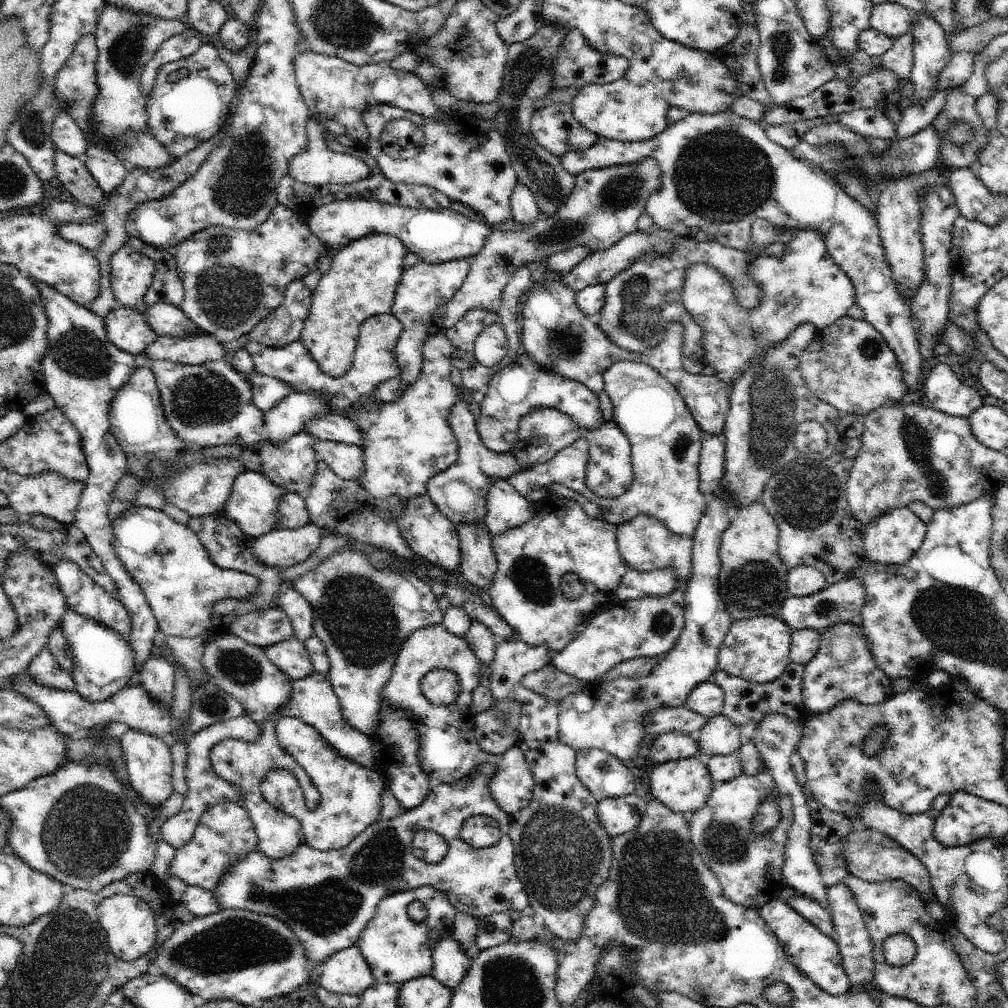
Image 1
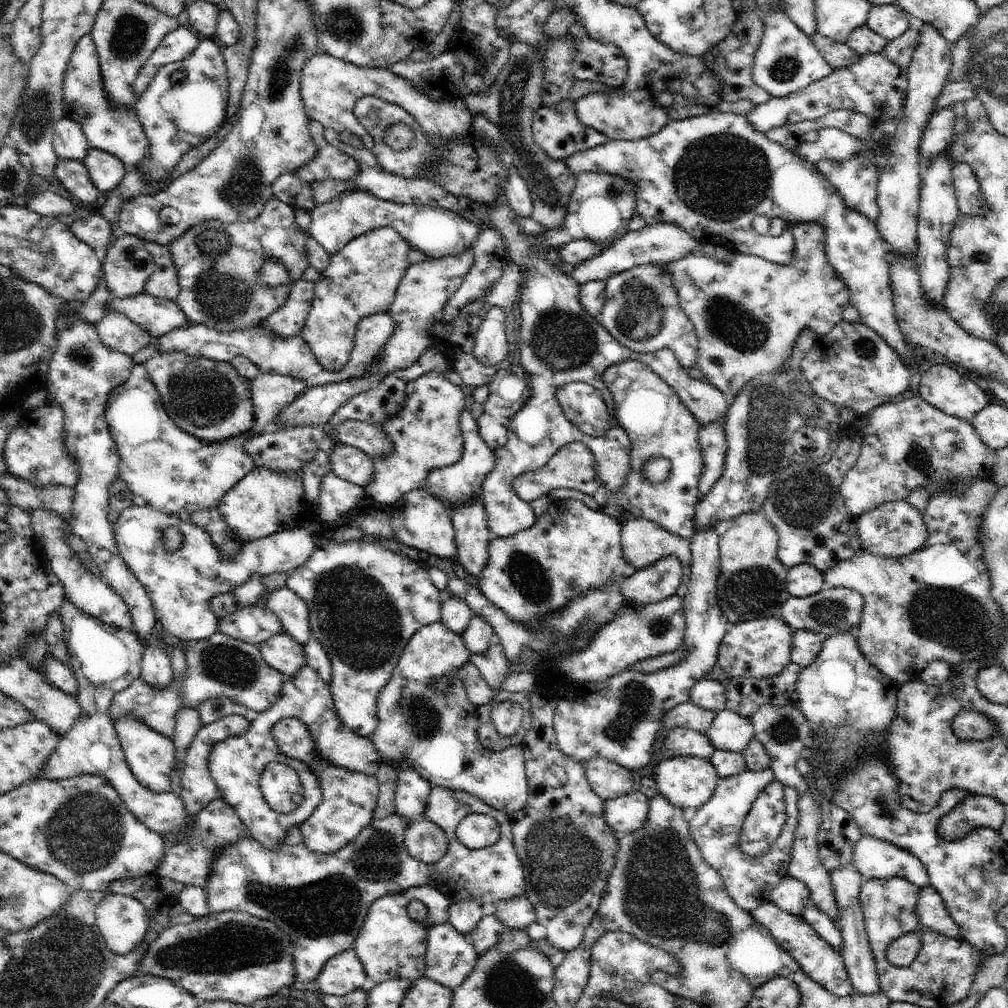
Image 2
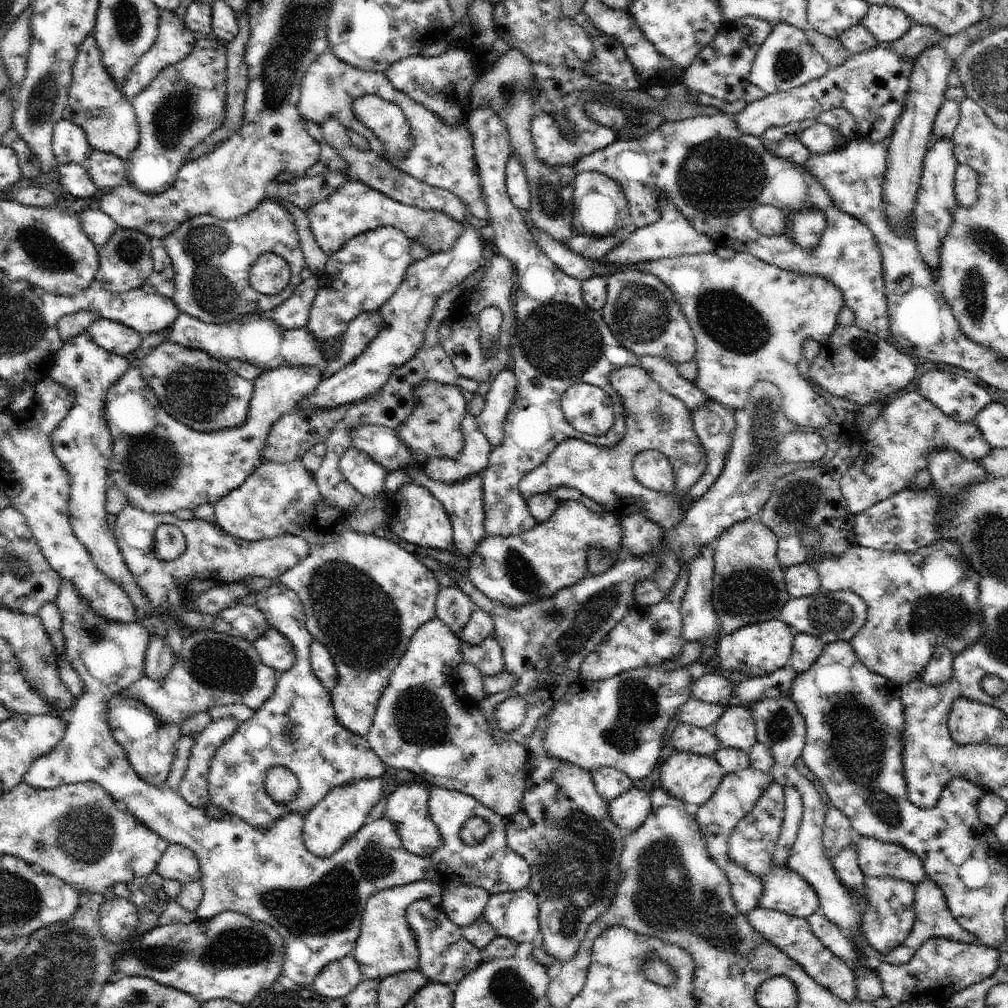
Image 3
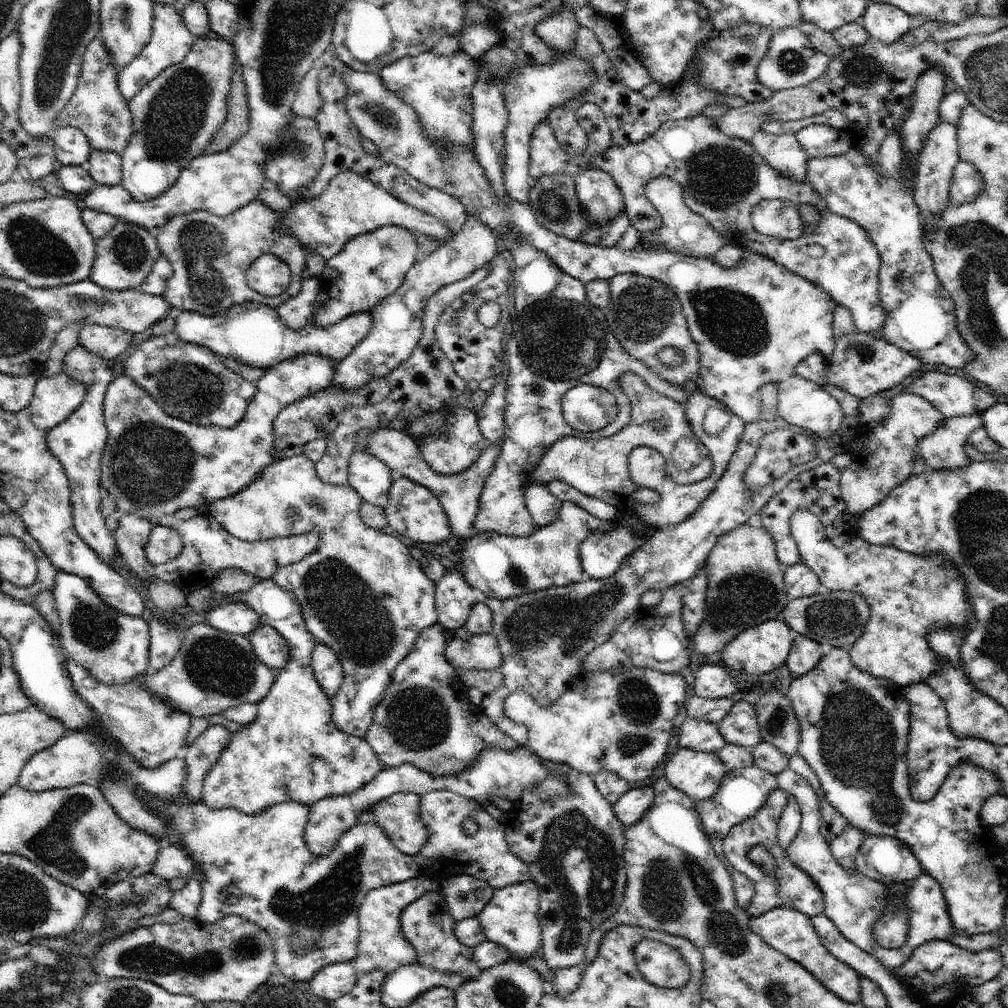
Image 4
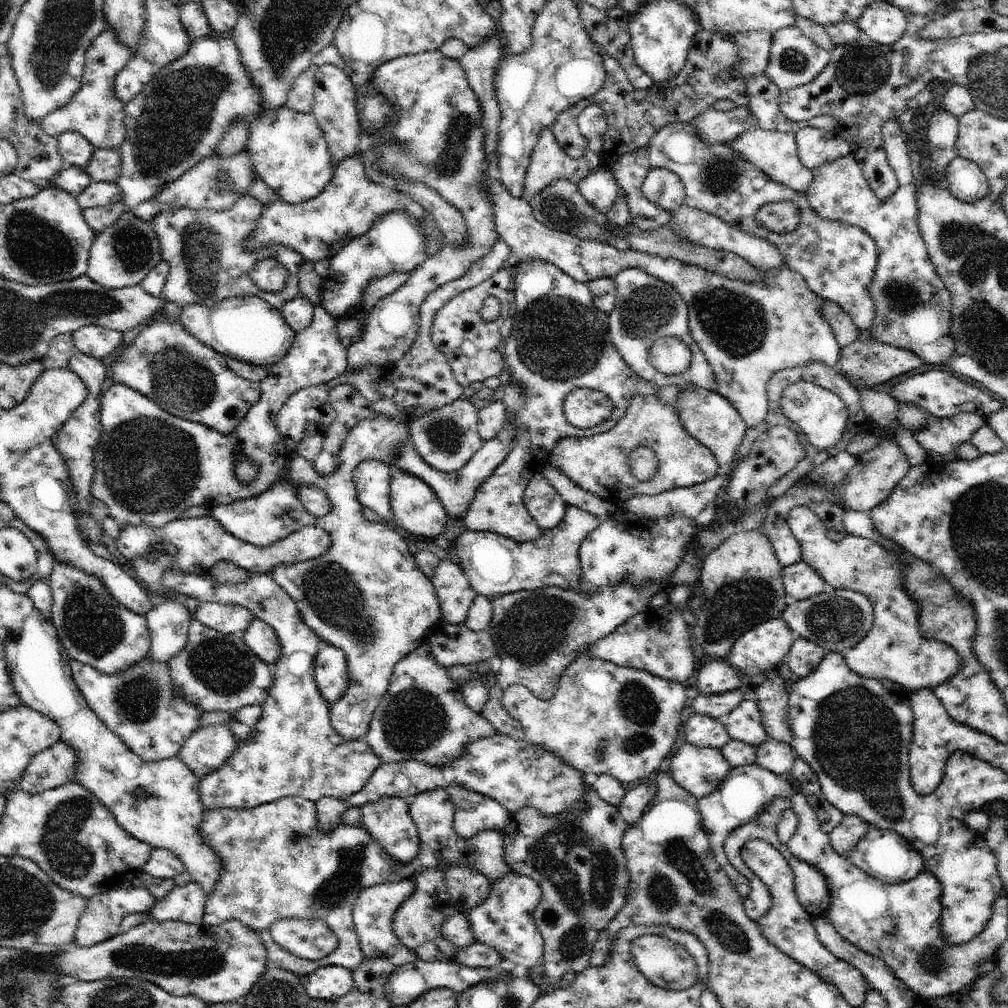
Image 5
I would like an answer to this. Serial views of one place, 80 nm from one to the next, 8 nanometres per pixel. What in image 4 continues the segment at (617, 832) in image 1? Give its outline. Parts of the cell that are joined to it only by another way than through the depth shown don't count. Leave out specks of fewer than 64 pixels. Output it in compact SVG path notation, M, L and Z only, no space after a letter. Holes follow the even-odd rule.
M653 787L631 788L612 805L614 814L625 827L631 827L650 813L654 797Z

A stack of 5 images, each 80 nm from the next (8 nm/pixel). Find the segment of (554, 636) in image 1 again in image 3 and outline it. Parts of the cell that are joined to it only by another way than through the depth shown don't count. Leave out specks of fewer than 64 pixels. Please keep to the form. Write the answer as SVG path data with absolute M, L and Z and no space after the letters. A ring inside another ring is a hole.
M559 501L548 520L536 523L528 532L509 537L487 536L476 549L469 561L468 578L490 600L499 602L508 608L530 605L536 601L556 597L562 589L578 585L589 576L587 569L588 551L603 549L610 559L622 561L624 550L621 543L623 530L620 518L612 513L598 513L586 508L580 501Z

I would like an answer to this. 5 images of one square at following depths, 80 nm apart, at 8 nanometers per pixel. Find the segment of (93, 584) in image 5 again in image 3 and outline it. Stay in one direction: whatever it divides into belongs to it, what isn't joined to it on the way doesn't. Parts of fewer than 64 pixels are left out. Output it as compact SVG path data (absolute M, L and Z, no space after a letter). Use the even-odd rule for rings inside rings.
M62 579L61 583L62 587L54 603L60 609L62 617L65 656L84 684L83 693L76 698L70 708L68 724L62 740L46 756L40 757L32 764L23 778L24 782L37 789L97 782L120 802L122 807L160 838L166 839L169 843L184 845L195 852L201 866L199 883L204 889L203 899L196 910L198 918L208 920L224 911L236 911L249 916L252 920L269 924L282 935L289 948L289 954L283 958L283 974L288 984L310 988L318 973L329 962L352 953L356 939L361 933L361 918L365 904L373 894L384 889L396 887L399 884L406 886L421 880L436 883L444 891L469 886L480 887L490 895L511 893L527 888L531 877L529 864L526 864L524 858L508 846L505 829L508 824L507 817L494 814L491 808L484 806L473 796L457 790L449 791L436 786L430 788L429 815L443 836L443 846L431 857L421 857L408 852L400 844L396 826L388 817L367 821L332 856L317 857L303 844L305 818L298 813L284 815L284 818L277 820L268 831L259 831L230 812L221 819L210 819L205 813L205 808L190 806L177 791L167 786L158 789L145 783L132 768L125 750L110 730L109 701L145 675L145 654L151 636L138 621L124 624L99 617L81 598L72 582ZM122 676L124 676L124 686L110 686ZM474 815L484 817L493 829L481 843L468 846L462 842L459 832L462 823Z

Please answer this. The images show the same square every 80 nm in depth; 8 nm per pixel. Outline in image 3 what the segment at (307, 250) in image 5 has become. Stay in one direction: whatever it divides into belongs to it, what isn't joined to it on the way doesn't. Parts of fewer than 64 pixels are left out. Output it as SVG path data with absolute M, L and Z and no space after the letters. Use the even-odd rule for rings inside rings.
M350 181L325 201L316 203L305 212L318 246L328 256L338 252L355 236L386 225L400 229L412 242L419 241L430 254L448 252L465 231L465 222L458 222L448 213L399 203L384 193L356 181Z

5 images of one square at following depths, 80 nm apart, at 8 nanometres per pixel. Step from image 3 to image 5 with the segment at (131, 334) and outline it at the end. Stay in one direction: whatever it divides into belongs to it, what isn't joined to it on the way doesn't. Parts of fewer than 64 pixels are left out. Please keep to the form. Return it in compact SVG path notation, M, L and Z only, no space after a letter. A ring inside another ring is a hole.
M86 325L72 333L78 351L101 361L110 361L125 345L122 331L100 325Z

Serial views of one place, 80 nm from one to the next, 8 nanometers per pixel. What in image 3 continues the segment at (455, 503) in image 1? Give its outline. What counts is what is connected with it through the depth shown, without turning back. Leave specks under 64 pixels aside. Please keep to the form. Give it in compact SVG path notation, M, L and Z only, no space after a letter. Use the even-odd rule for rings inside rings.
M464 413L461 431L465 440L462 452L455 459L431 459L424 470L433 481L449 485L465 481L483 473L489 465L489 456L494 447L480 432L476 417Z

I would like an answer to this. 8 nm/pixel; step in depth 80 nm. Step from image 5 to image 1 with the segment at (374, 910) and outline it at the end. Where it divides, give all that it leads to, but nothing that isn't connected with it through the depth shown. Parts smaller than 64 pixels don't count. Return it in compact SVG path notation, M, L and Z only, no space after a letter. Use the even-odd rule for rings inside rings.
M424 885L415 889L394 891L392 895L383 898L376 909L375 917L366 925L360 938L356 941L356 946L360 947L366 962L371 966L372 974L376 979L376 983L398 983L402 984L406 981L430 975L434 968L432 958L433 950L437 947L437 941L442 938L453 936L453 922L457 915L458 909L449 896L433 886ZM412 901L422 901L429 912L428 918L423 923L414 922L407 913L407 906Z

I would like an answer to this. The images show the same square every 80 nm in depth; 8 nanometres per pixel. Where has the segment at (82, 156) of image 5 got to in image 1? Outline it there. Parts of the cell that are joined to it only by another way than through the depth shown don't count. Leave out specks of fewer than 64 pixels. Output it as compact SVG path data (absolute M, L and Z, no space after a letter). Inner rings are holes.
M60 111L52 121L51 141L55 148L73 157L82 158L90 146L83 130L64 111Z

